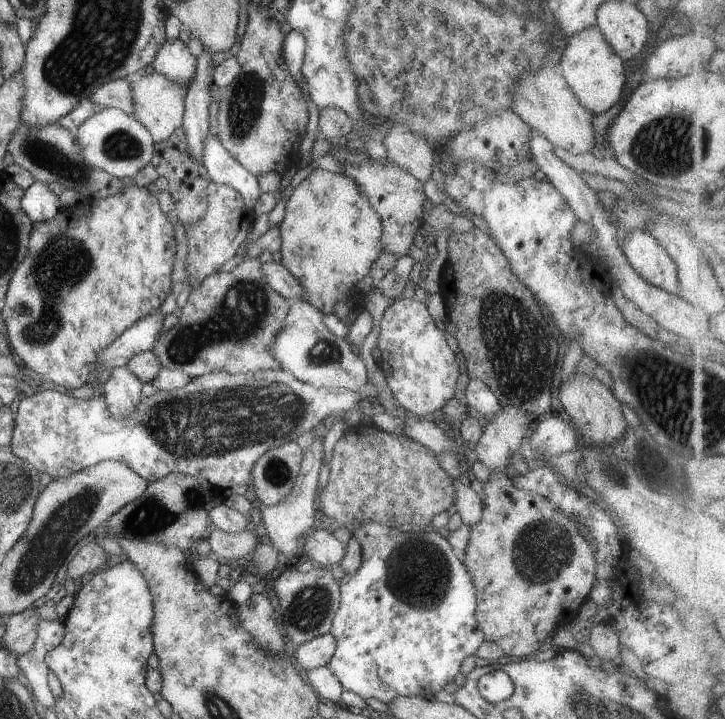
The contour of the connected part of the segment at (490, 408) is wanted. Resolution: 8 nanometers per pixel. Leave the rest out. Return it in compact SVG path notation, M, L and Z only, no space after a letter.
M469 379L463 394L469 411L480 419L494 415L500 409L501 404L482 380Z

